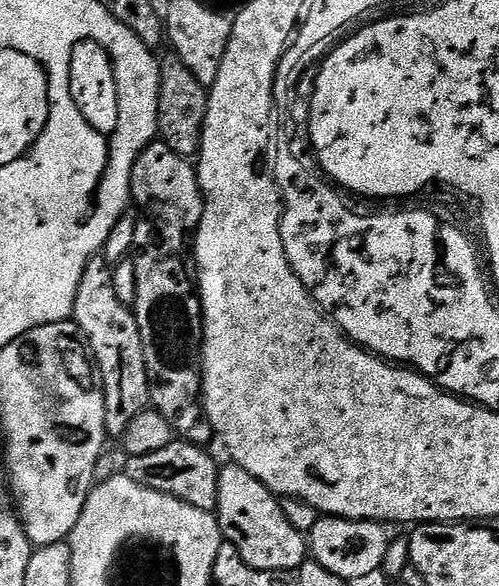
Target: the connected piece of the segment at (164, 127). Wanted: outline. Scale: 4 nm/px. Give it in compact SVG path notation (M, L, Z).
M172 52L159 59L158 76L158 131L162 142L171 146L178 156L192 158L202 147L202 132L207 118L207 98L209 91L193 77L178 56Z

